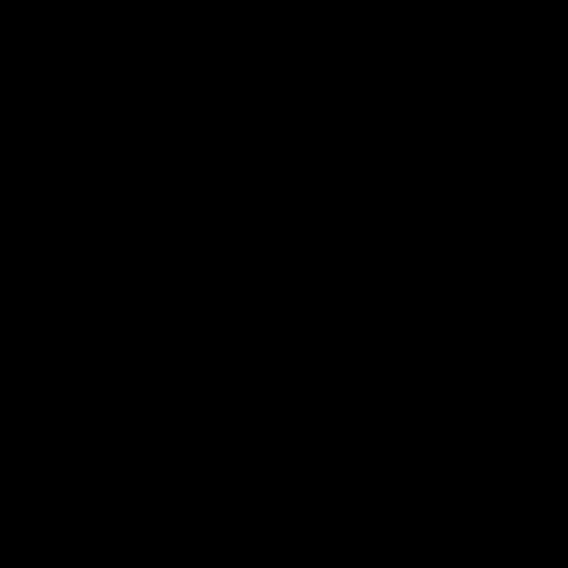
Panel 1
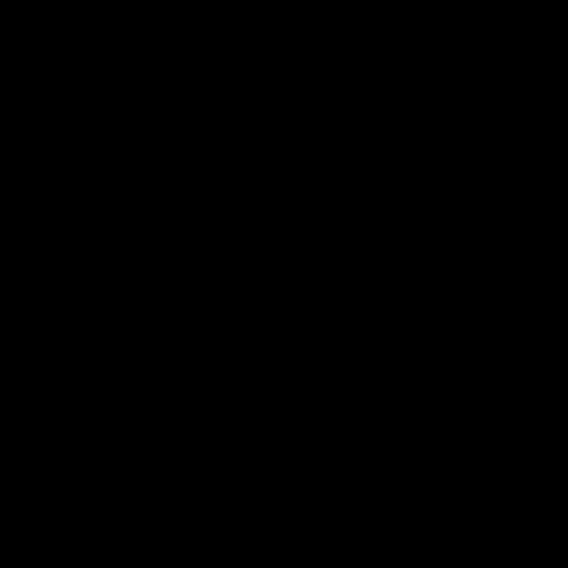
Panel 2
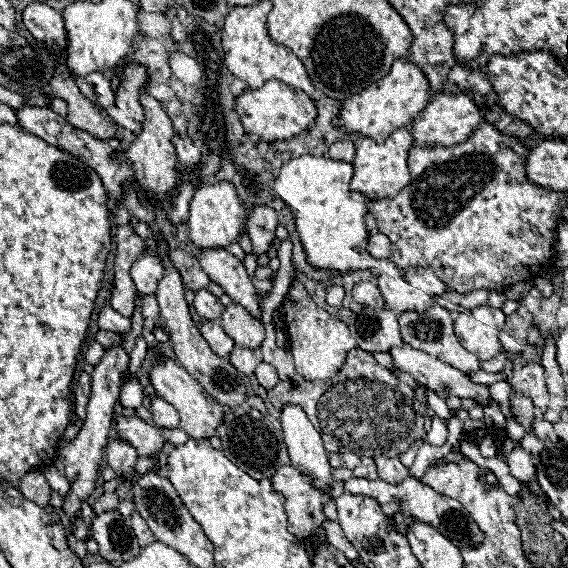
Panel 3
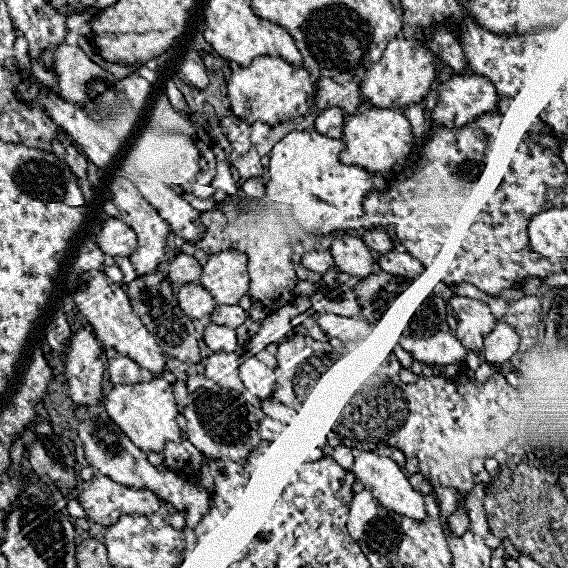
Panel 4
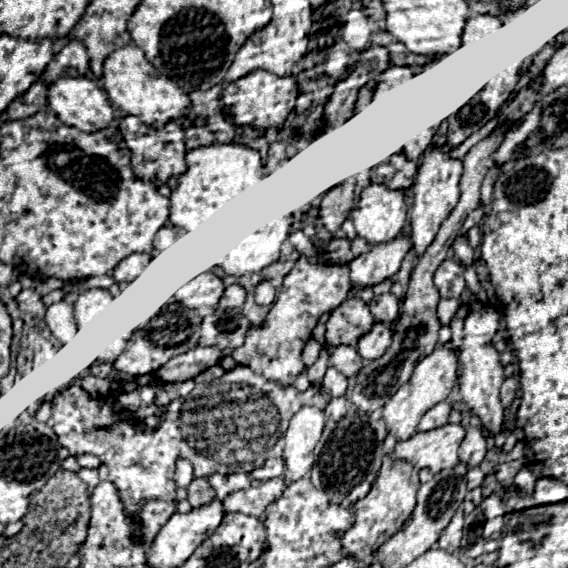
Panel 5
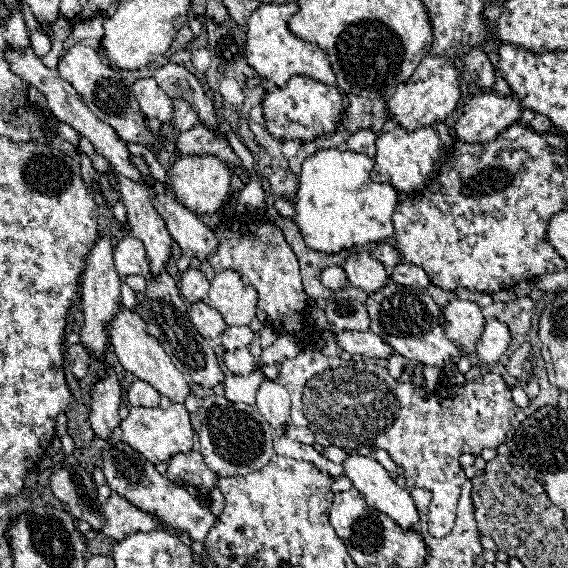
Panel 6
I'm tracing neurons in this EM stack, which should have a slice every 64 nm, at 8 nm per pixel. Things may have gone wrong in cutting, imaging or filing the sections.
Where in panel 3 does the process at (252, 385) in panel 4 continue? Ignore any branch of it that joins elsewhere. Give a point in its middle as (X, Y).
(307, 453)

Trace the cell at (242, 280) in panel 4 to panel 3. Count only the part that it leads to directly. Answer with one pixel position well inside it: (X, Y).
(247, 332)

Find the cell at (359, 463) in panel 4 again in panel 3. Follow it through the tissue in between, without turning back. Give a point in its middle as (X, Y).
(443, 561)

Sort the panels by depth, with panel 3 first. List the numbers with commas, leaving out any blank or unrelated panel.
3, 5, 6, 4

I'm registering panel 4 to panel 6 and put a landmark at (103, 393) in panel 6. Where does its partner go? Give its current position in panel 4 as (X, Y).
(82, 370)

